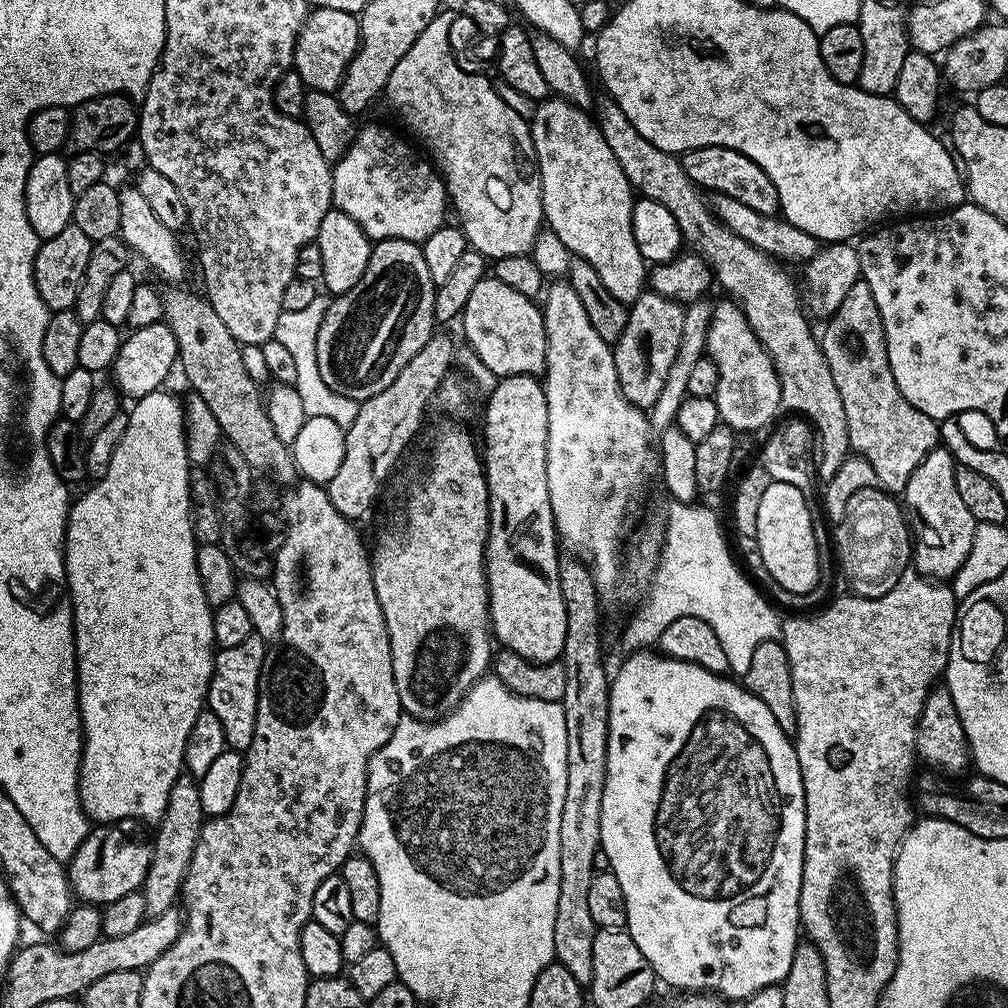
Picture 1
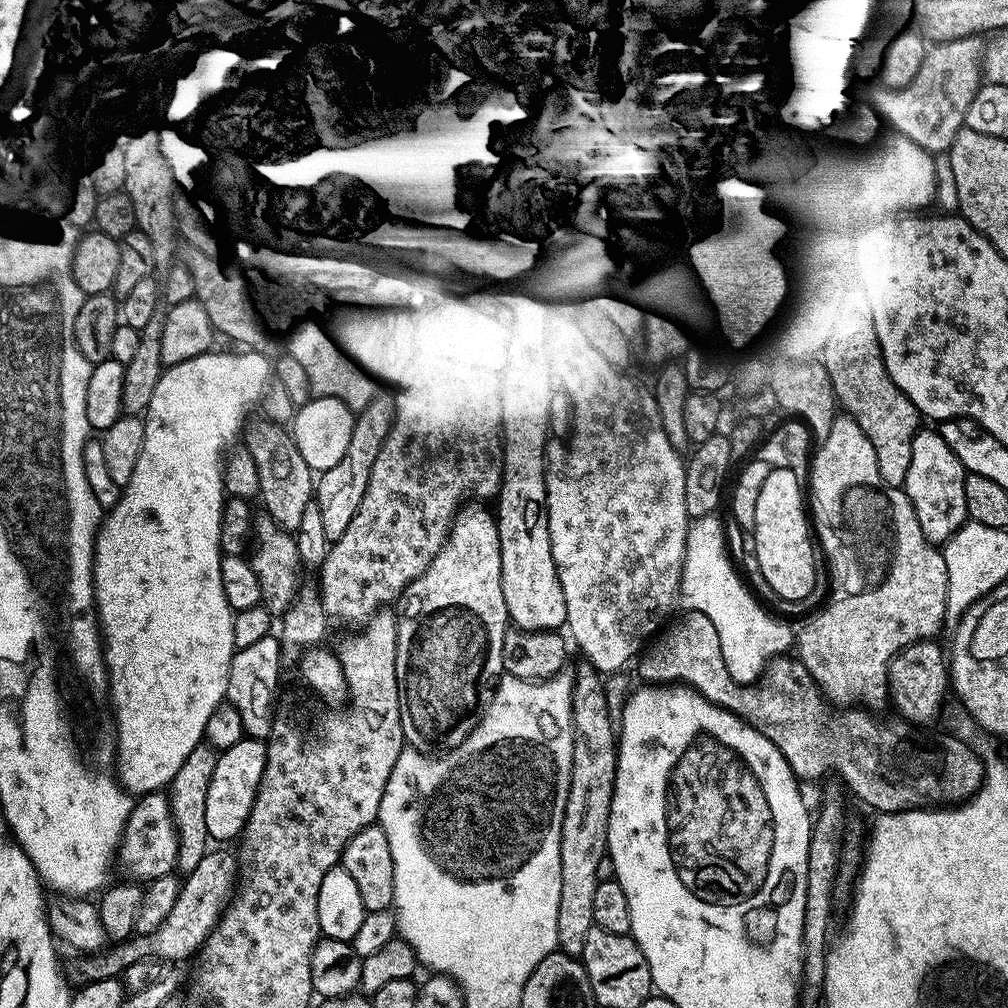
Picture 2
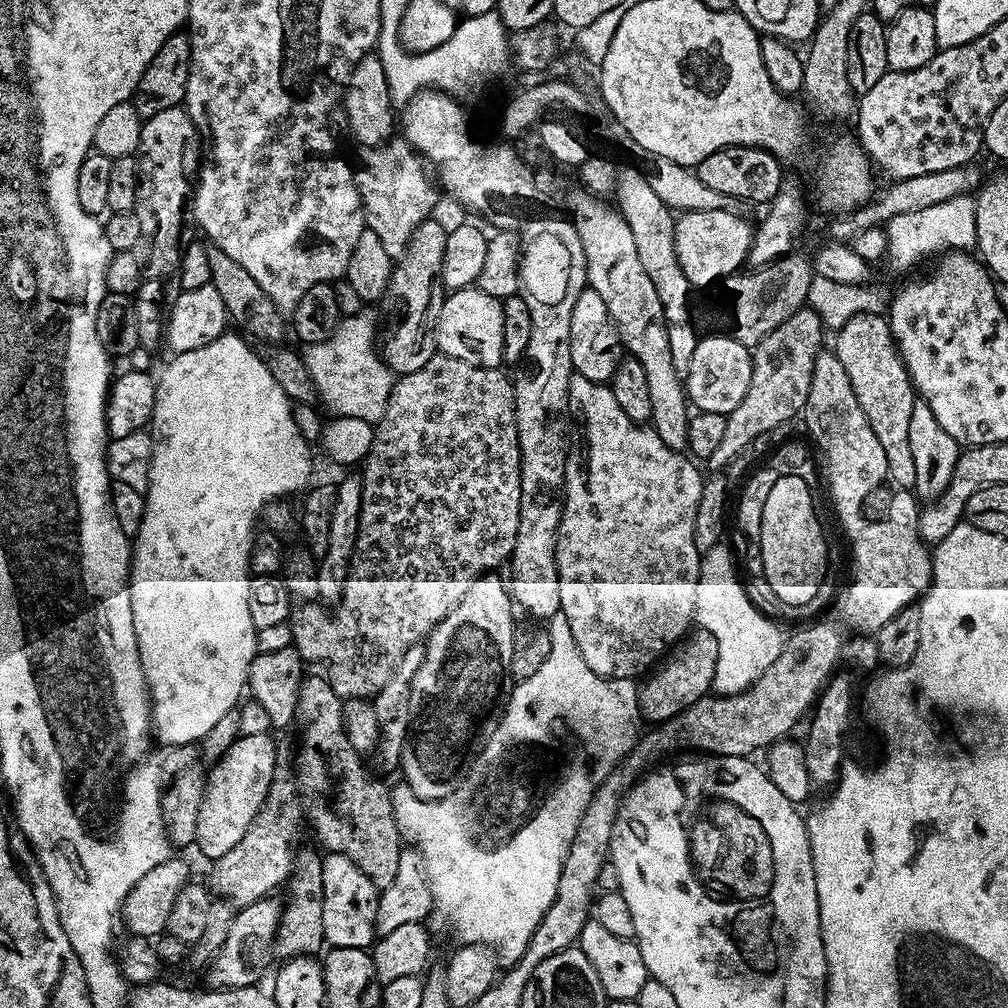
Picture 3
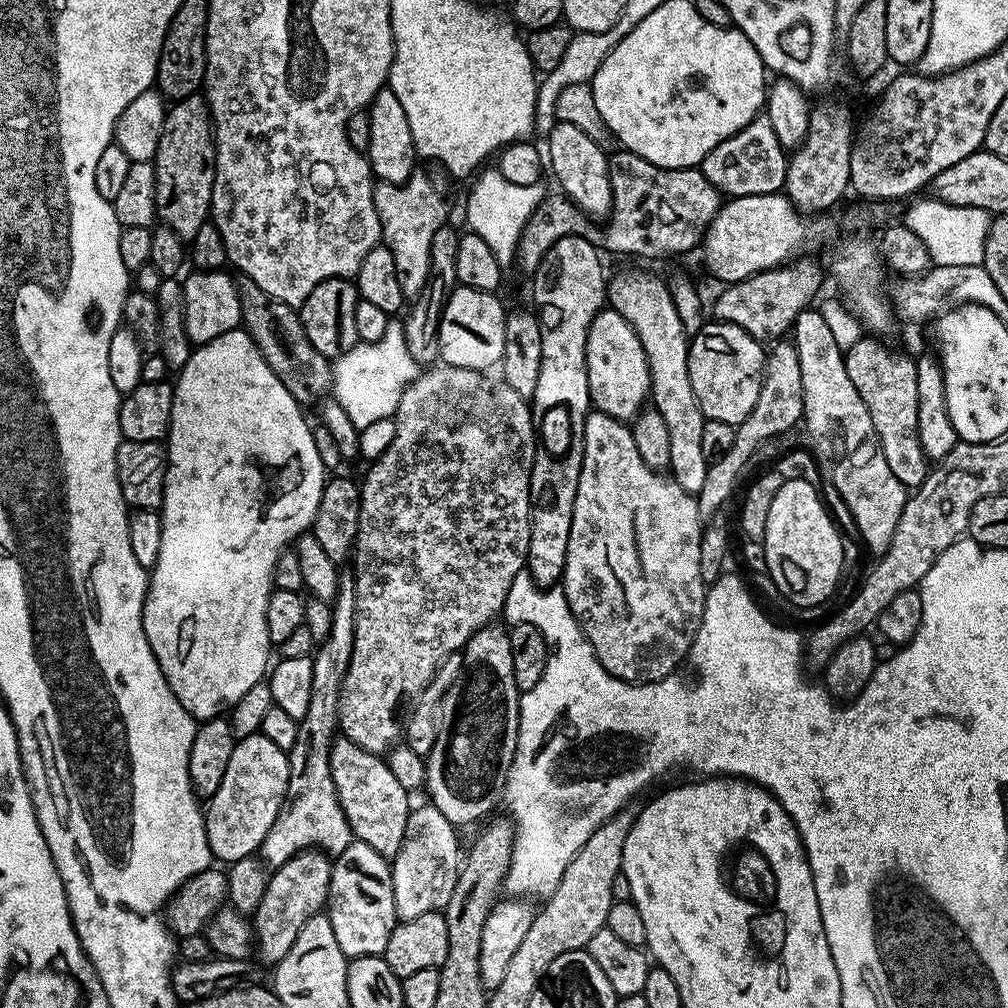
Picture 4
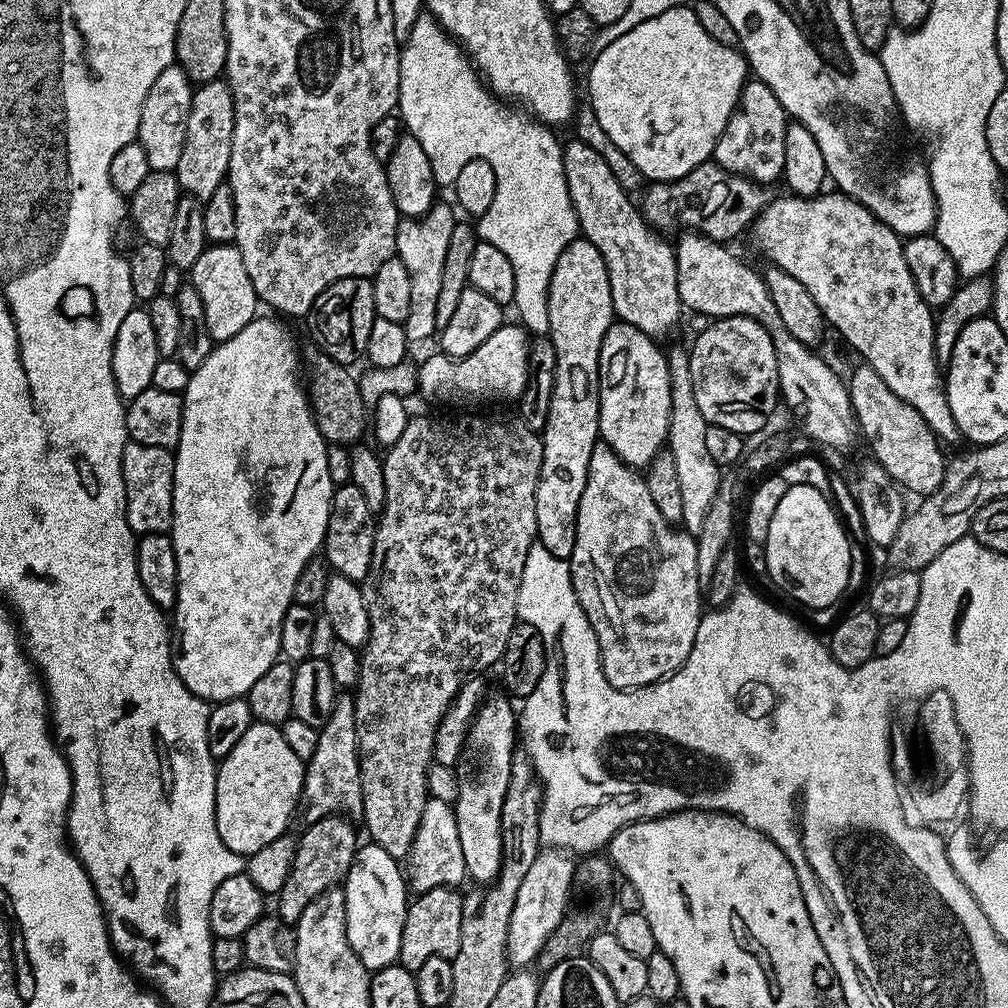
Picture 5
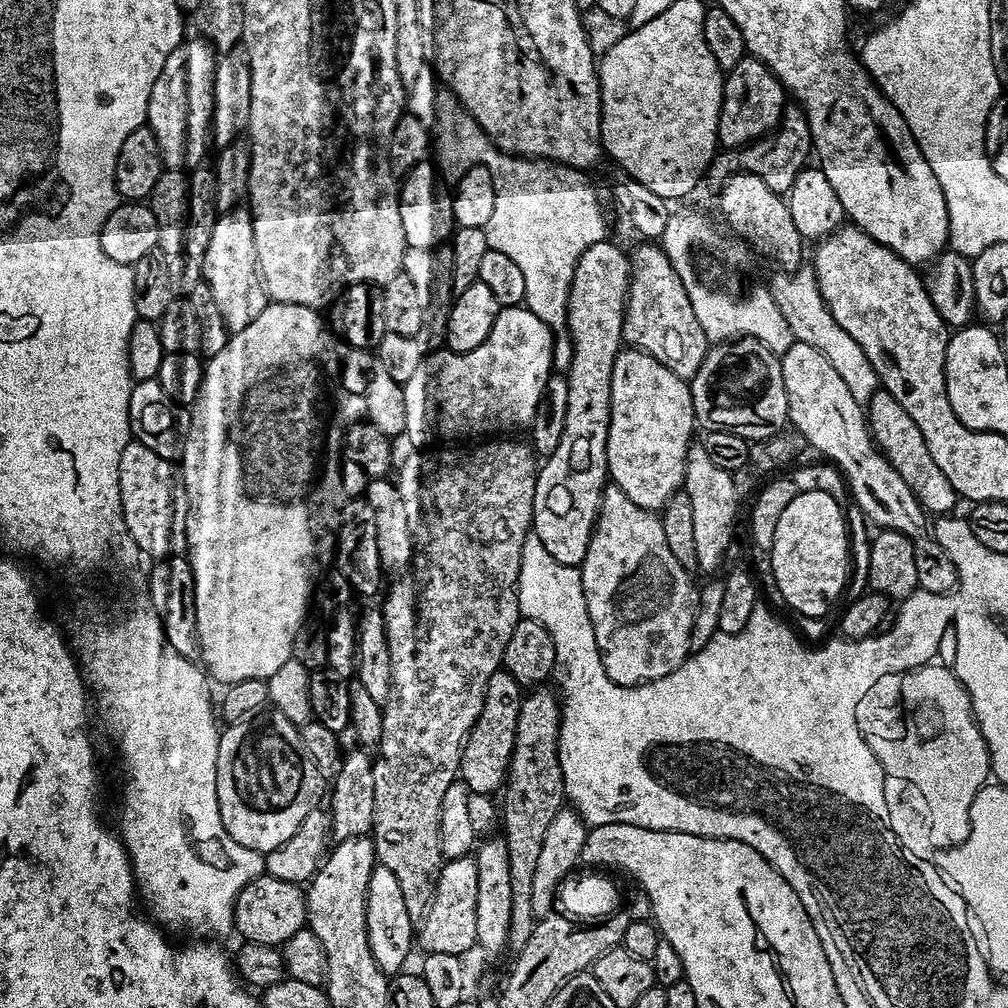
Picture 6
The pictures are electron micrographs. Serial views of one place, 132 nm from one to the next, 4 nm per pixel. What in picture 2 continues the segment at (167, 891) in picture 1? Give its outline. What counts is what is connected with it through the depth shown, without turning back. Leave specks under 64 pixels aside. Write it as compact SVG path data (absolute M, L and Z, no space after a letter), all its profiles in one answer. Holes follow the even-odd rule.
M201 742L190 750L186 762L174 774L171 784L166 789L170 802L172 821L178 834L178 858L176 859L176 872L187 874L202 862L202 858L210 851L210 841L206 830L206 790L210 790L210 778L214 778L217 749L211 748L206 742Z

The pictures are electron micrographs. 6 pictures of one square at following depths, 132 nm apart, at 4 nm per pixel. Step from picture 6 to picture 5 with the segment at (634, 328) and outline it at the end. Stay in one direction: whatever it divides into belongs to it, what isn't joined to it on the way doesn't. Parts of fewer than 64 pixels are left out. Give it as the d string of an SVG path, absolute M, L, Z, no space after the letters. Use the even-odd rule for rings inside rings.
M570 140L569 144L563 145L570 202L576 211L583 239L590 241L606 262L615 319L622 324L638 326L642 334L661 338L679 322L682 313L676 249L645 222L633 197L618 184L601 154L584 141Z

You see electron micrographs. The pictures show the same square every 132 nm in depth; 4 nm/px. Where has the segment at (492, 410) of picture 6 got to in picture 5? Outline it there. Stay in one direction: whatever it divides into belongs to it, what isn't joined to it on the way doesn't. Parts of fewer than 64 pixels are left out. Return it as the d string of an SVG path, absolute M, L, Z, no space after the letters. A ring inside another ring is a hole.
M519 323L500 325L478 350L468 356L453 358L432 356L418 368L418 392L436 404L492 404L495 400L519 401L528 377L530 336Z

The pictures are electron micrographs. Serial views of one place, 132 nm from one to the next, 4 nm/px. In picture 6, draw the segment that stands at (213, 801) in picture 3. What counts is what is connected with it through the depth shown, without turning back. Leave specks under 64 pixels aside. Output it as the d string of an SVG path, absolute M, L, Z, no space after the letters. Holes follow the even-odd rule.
M264 710L240 724L227 725L221 731L216 789L222 826L226 826L230 838L234 838L234 842L242 842L244 848L266 854L290 839L294 830L302 826L306 814L310 814L310 810L318 807L323 796L325 799L326 776L306 751L299 727L292 724L290 718L282 718L282 714L278 714L275 710Z

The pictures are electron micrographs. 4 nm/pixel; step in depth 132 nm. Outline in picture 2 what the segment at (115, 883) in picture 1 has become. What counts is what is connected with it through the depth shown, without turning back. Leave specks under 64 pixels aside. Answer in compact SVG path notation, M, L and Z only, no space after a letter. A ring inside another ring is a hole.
M163 791L143 793L133 803L132 813L128 819L128 824L124 827L124 832L120 836L120 846L118 849L118 868L125 872L125 877L136 882L151 882L171 876L176 872L176 859L178 858L178 834L172 821L172 811L167 795Z

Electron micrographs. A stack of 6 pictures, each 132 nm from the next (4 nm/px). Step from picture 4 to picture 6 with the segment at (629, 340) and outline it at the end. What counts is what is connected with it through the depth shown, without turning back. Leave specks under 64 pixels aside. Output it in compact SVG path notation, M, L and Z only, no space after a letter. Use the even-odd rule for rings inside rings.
M621 347L614 358L614 374L610 374L610 430L606 438L606 462L611 483L618 485L634 506L663 509L665 502L683 489L686 458L694 443L692 431L697 431L697 428L689 381L678 378L674 370L666 370L658 358L637 348Z

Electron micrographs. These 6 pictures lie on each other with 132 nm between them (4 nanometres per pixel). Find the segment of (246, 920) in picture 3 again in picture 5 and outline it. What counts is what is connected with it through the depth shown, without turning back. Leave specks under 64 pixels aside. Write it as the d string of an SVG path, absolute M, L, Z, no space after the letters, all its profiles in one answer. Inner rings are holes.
M337 814L309 824L303 829L304 833L299 833L290 874L286 874L286 882L275 897L275 911L285 924L295 925L302 918L302 910L306 910L306 906L310 906L318 894L337 887L347 876L356 860L356 827L353 821Z

